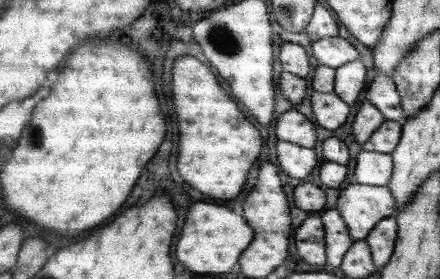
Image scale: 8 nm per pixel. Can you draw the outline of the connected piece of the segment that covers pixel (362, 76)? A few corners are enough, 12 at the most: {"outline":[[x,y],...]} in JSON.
{"outline":[[359,59],[335,68],[334,94],[349,107],[366,88]]}

